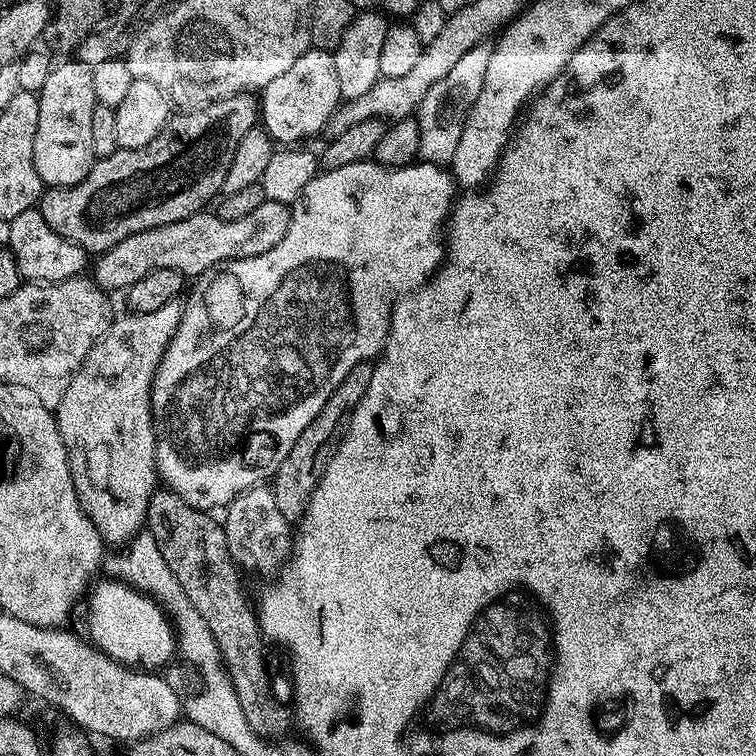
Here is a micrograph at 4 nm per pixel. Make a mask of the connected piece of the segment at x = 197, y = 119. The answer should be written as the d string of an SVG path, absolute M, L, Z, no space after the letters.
M248 90L239 92L237 96L231 96L225 100L215 100L214 103L207 104L205 108L177 111L165 124L163 130L156 135L154 142L150 142L141 148L117 148L114 154L99 157L96 163L92 165L90 174L86 178L82 178L82 182L78 182L72 188L48 188L44 195L41 196L38 205L42 218L46 218L46 222L50 222L52 229L58 234L62 234L62 238L82 246L85 252L89 254L109 252L111 248L118 246L118 242L122 242L122 238L130 238L130 234L138 234L142 230L150 230L154 226L166 226L170 222L182 222L182 218L190 218L195 212L201 211L205 206L208 206L208 203L211 205L221 195L226 182L226 174L230 170L230 162L234 162L234 150L238 150L238 142L242 142L242 137L246 135L246 130L257 127L257 124L258 100Z

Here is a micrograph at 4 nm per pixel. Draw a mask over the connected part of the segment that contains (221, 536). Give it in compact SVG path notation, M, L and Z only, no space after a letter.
M156 490L153 491L148 503L146 532L154 538L154 542L158 542L158 550L162 550L162 558L166 558L166 566L174 570L174 578L178 578L178 586L186 590L186 598L190 598L194 610L202 614L206 626L210 626L210 634L214 634L214 642L220 651L220 661L228 671L230 682L238 694L238 702L242 706L242 714L246 714L246 722L260 736L276 738L272 736L284 733L289 724L291 726L294 714L289 705L283 707L279 698L272 693L272 680L268 677L268 664L264 661L266 637L260 630L260 621L253 601L251 604L240 589L240 576L236 573L238 565L228 549L224 525L217 517L215 520L212 516L215 515L209 514L203 508L195 508L182 502L178 494L167 490Z

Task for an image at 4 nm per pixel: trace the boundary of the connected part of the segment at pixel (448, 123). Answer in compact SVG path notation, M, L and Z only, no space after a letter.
M485 42L474 46L451 68L446 78L434 82L430 90L426 90L426 98L416 108L414 119L418 122L421 134L419 159L425 164L451 165L454 150L458 150L458 142L462 139L462 126L468 117L472 104L482 92L482 82L486 82L486 70L490 66L490 54L493 45Z

